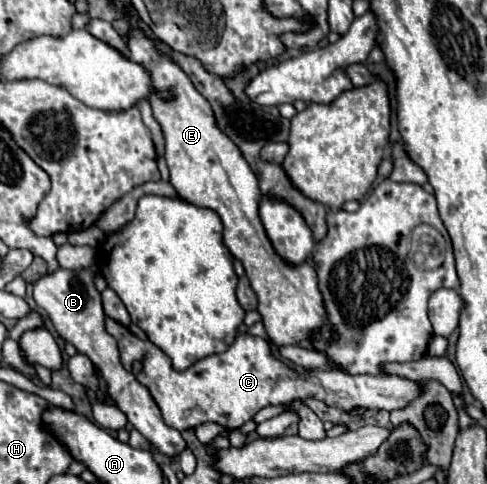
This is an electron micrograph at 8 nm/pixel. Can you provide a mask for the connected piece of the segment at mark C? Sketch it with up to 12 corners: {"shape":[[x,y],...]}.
{"shape":[[106,316],[120,362],[176,430],[236,430],[270,404],[316,398],[352,412],[404,408],[420,384],[296,372],[242,332],[176,372]]}

